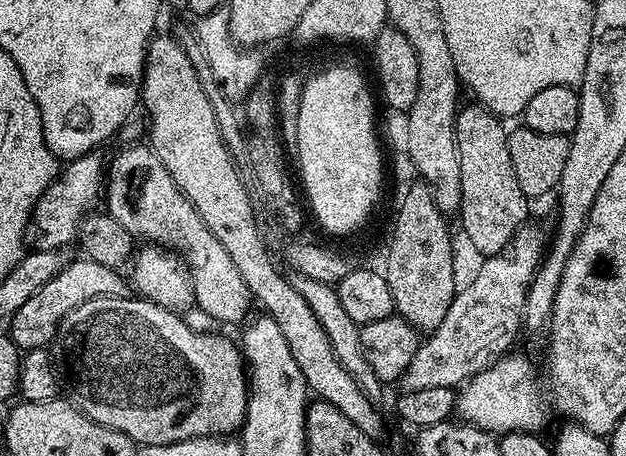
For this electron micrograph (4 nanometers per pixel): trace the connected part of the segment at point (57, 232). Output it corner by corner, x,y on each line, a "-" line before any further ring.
99,153
82,154
78,158
73,158
67,163
68,166
57,173
56,178
46,188
46,192
42,192
42,196
34,204
32,209
32,221
30,242
35,249
38,250
64,250
68,245
77,241
80,232
80,220
86,214
93,213
97,209
96,206
101,205
102,195
106,190
106,162
105,159
99,158

